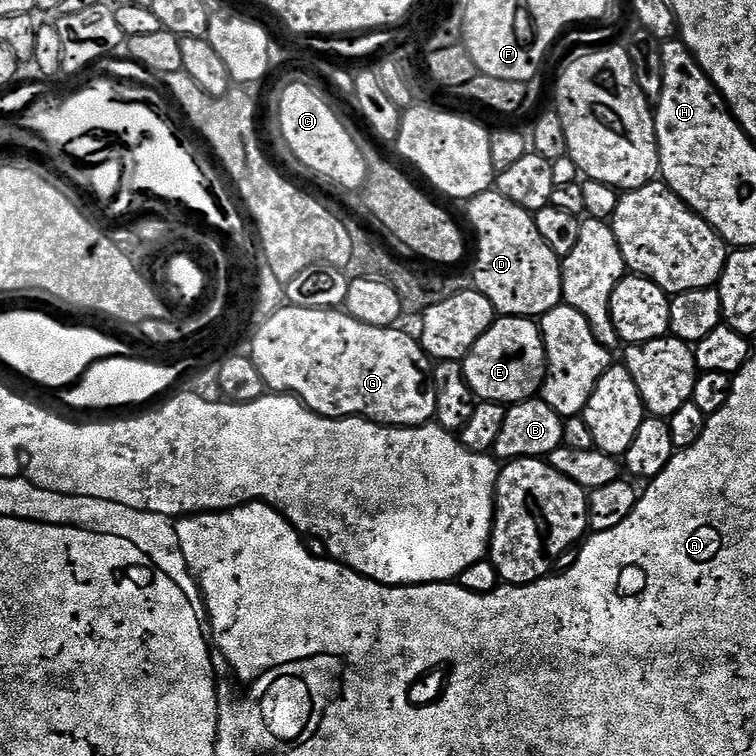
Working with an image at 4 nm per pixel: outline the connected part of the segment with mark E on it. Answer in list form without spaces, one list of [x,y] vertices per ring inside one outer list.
[[[500,316],[496,323],[488,327],[486,334],[474,342],[470,354],[464,357],[462,363],[464,377],[481,401],[492,400],[496,404],[511,406],[519,400],[533,399],[541,391],[546,371],[544,335],[540,333],[539,323],[527,316]]]

